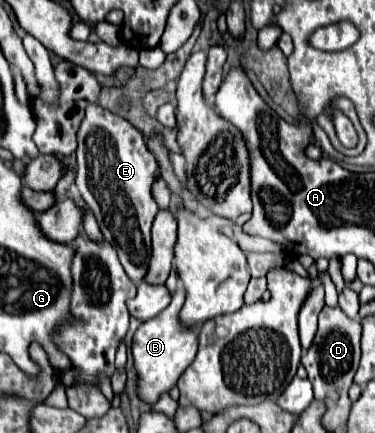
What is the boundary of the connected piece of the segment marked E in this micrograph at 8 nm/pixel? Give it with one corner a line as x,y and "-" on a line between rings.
90,104
78,128
76,148
76,186
92,208
102,236
116,246
126,274
140,282
150,260
150,226
158,206
150,194
156,180
156,158
146,148
142,134
122,116

